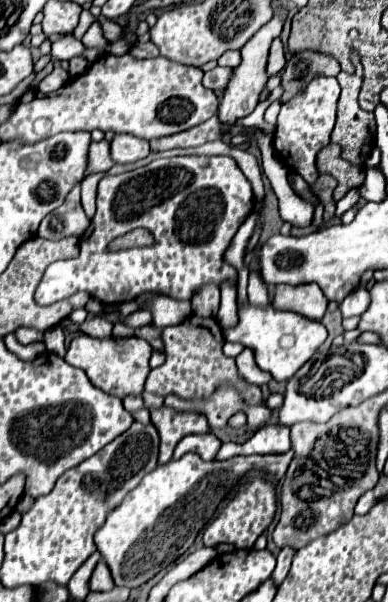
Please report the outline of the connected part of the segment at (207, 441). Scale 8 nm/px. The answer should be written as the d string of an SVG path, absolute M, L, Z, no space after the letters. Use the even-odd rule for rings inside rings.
M207 433L207 435L187 435L175 447L173 459L179 459L185 453L191 451L191 453L197 453L203 461L213 461L217 451L219 451L219 447L221 447L221 441L213 433Z

